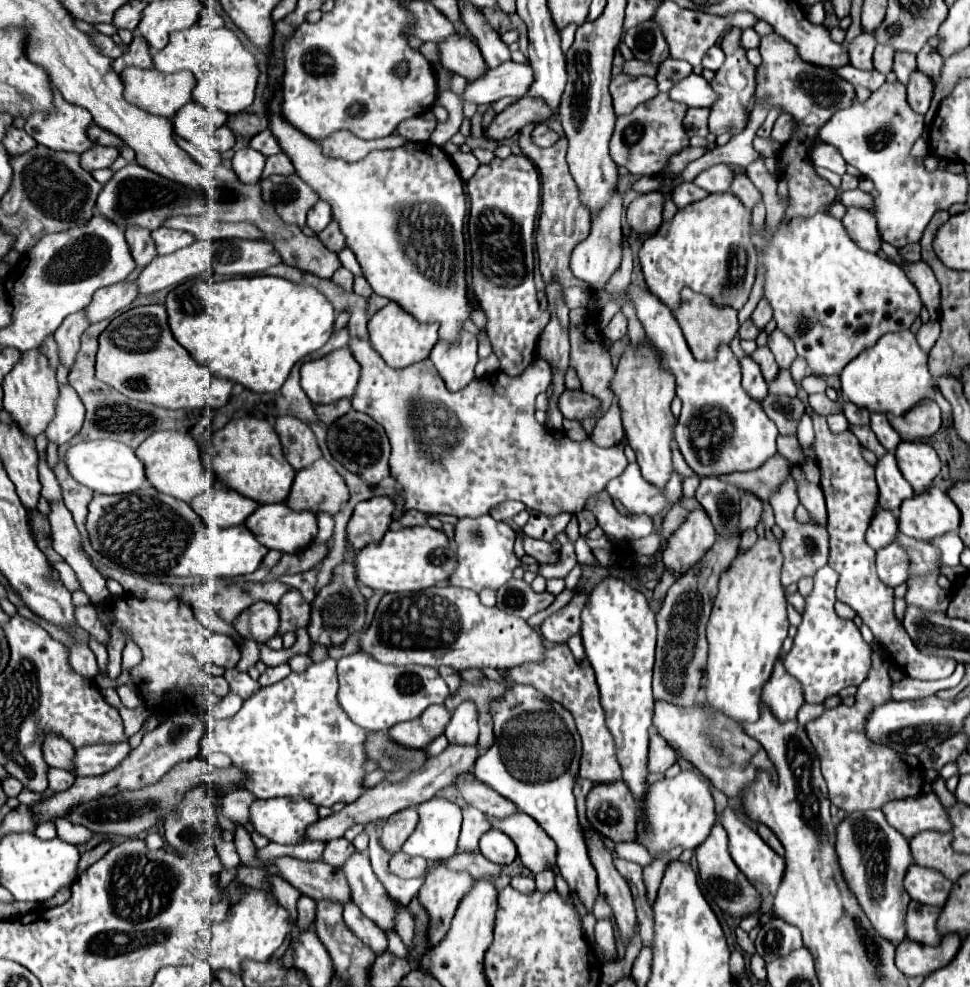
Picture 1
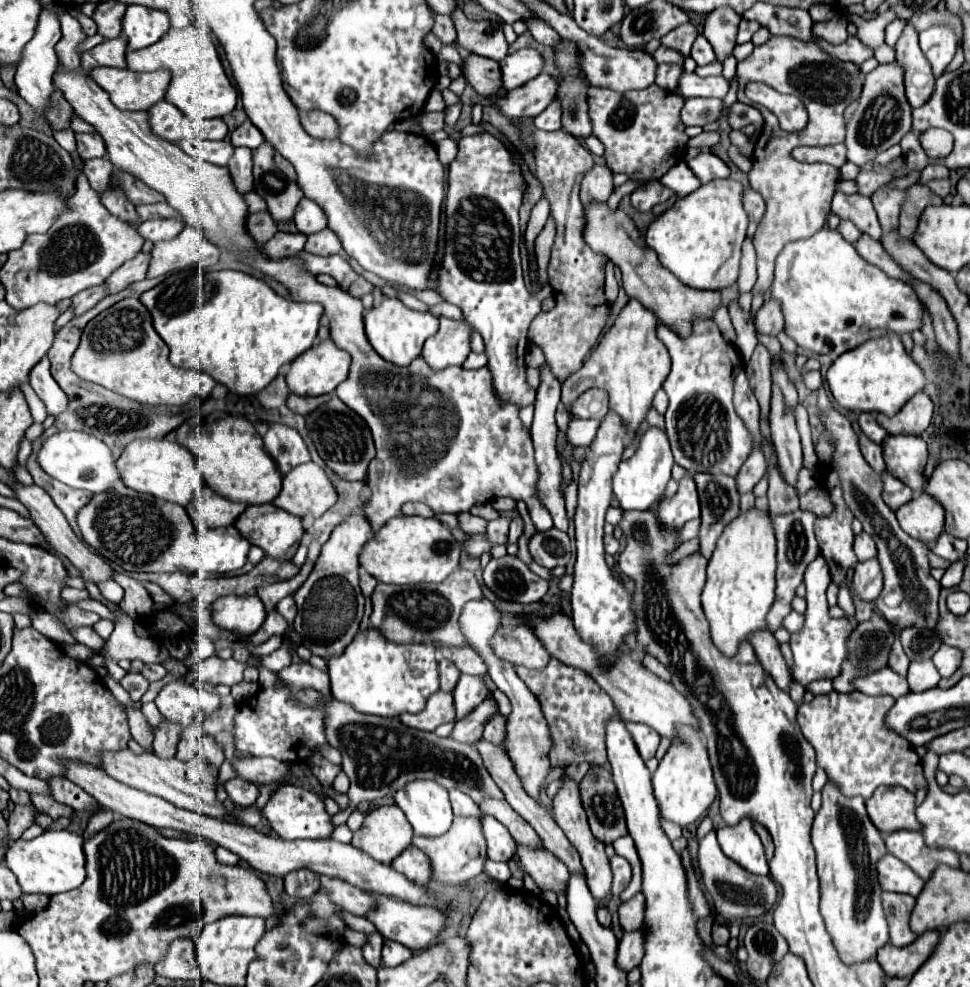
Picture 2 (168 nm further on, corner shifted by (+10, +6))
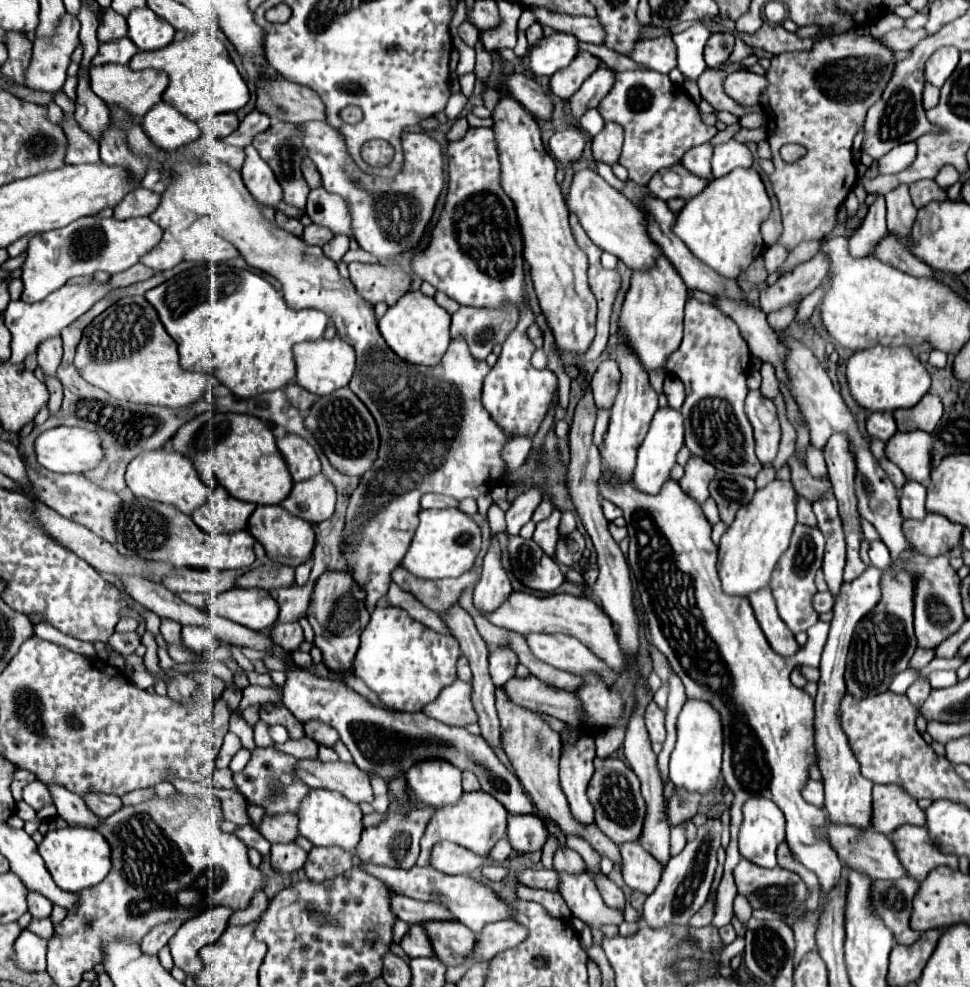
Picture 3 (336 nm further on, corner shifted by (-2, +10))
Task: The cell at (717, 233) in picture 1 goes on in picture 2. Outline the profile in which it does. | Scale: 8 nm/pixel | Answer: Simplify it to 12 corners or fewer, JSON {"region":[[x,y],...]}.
{"region":[[718,179],[646,231],[692,289],[738,281],[748,215],[742,185]]}

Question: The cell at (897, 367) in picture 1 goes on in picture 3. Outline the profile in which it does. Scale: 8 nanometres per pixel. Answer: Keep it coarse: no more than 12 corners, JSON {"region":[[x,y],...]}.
{"region":[[872,347],[848,361],[868,411],[914,407],[930,387],[910,347]]}

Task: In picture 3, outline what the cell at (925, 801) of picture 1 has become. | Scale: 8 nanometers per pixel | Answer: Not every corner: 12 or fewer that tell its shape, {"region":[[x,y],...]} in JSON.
{"region":[[894,785],[872,789],[872,829],[926,825],[916,799]]}

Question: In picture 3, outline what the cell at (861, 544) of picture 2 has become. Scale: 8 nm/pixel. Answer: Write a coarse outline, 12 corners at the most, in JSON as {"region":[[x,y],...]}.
{"region":[[872,541],[870,565],[884,571],[892,565],[882,541]]}

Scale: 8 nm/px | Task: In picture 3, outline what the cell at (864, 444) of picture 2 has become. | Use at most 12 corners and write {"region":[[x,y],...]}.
{"region":[[882,457],[880,467],[900,491],[906,483],[904,473]]}

